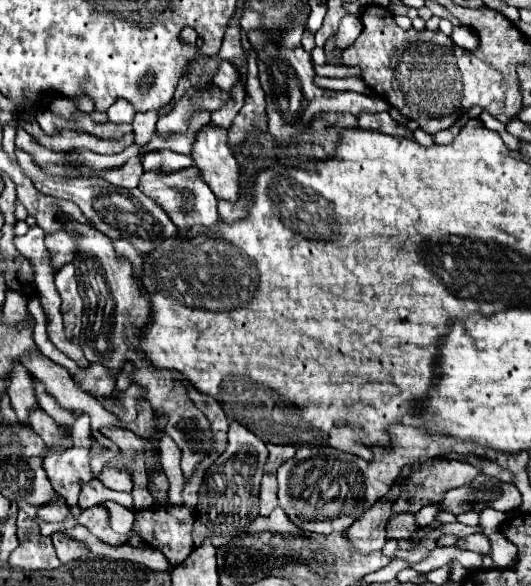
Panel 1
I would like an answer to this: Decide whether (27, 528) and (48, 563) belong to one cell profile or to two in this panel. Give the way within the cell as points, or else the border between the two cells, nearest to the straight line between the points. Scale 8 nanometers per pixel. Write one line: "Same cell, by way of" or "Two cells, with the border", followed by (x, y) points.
Same cell, by way of (36, 546)

